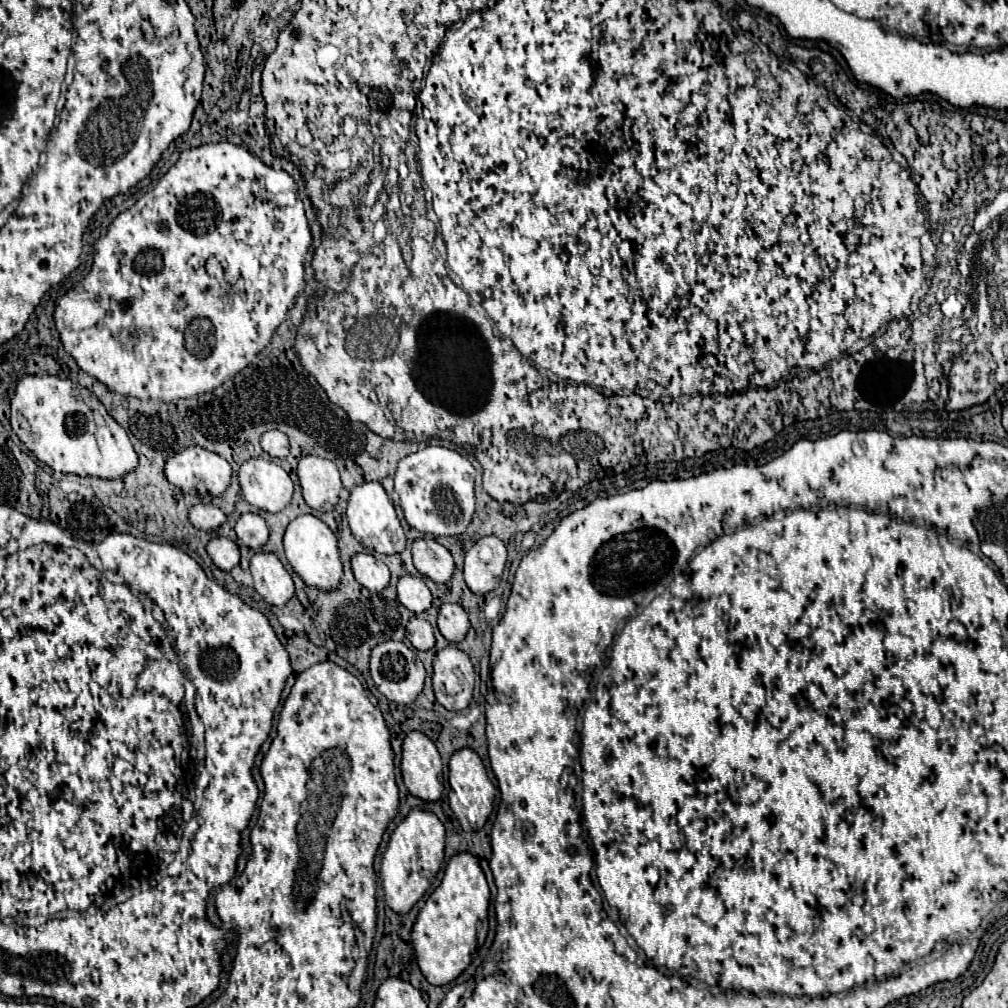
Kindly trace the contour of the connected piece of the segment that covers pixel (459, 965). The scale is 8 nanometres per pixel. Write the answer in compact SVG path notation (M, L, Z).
M469 852L455 854L443 874L441 884L429 894L421 906L415 924L411 928L411 946L417 956L417 964L429 984L441 986L455 980L473 960L477 948L477 932L487 936L487 912L489 912L489 886L479 860Z

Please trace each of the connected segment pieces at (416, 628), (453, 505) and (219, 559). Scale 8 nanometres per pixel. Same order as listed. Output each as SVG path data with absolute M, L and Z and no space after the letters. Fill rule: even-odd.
M413 616L405 626L405 638L417 648L417 650L429 650L435 644L435 634L431 624L425 618Z
M427 446L415 454L405 456L399 462L397 472L395 472L395 492L399 494L399 506L403 508L407 524L417 528L423 534L433 534L433 536L463 534L473 518L473 512L475 512L473 480L475 480L473 464L455 450L449 450L443 446Z
M215 536L207 544L207 554L221 570L231 570L235 564L239 564L239 548L233 540Z

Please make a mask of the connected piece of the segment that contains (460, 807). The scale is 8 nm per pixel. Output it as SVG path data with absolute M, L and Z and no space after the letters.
M461 748L457 752L453 752L451 760L449 760L449 806L455 812L461 828L465 832L471 830L481 830L493 810L493 796L495 796L495 786L491 784L485 766L481 762L481 758L477 756L477 752L473 752L471 748Z

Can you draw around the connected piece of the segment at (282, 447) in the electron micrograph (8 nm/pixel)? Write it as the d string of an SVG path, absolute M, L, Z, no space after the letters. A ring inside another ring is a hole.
M269 430L261 436L261 448L273 458L285 458L289 454L289 440L279 430Z

